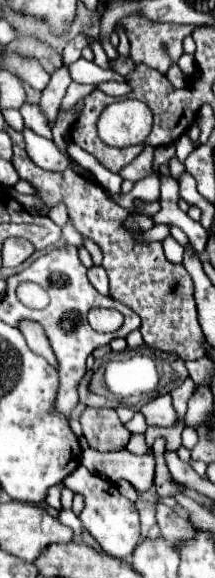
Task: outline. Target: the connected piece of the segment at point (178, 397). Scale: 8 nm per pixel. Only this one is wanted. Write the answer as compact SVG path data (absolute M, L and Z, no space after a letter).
M187 378L179 388L175 388L175 390L171 392L171 396L173 396L173 406L177 408L179 418L185 416L185 412L187 412L187 400L189 400L189 396L193 394L193 390L195 390L195 384L193 384L191 378Z

